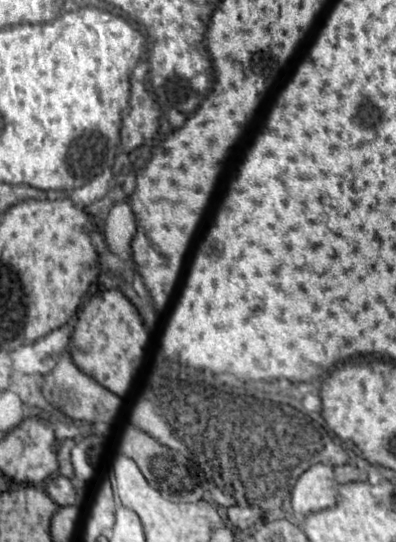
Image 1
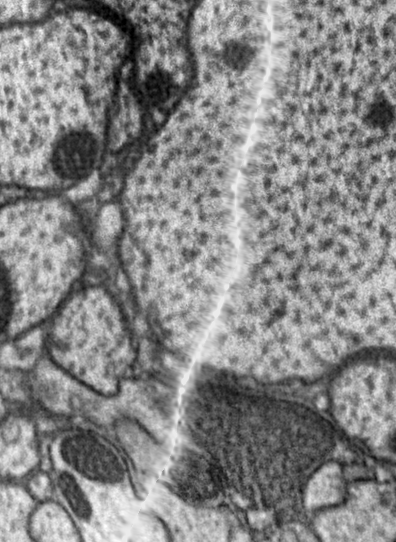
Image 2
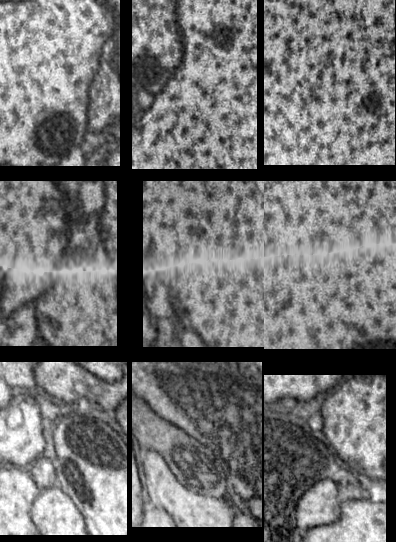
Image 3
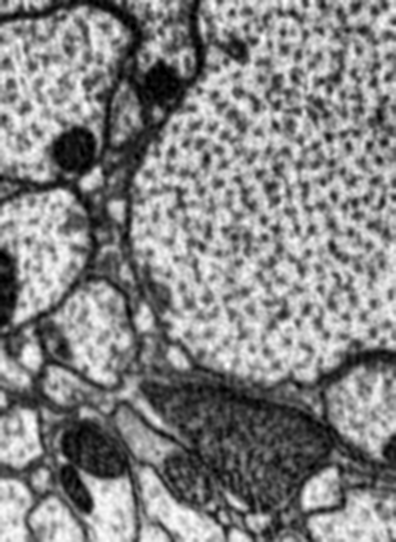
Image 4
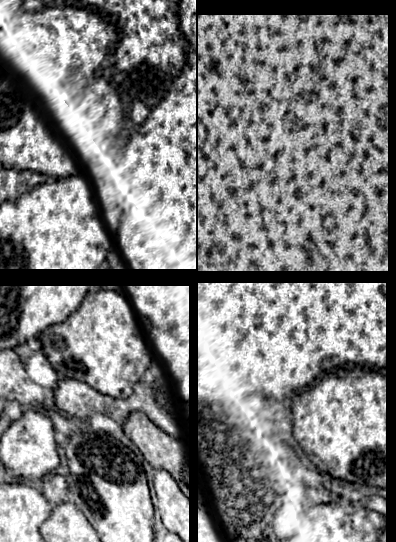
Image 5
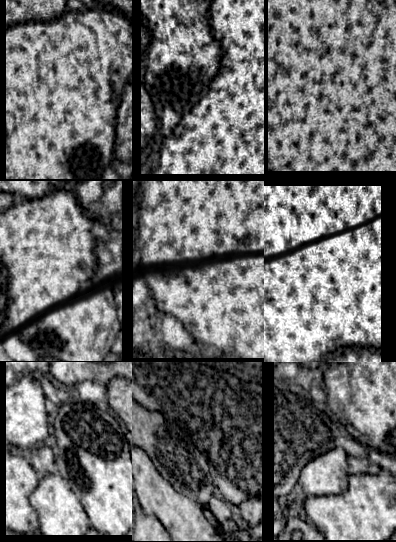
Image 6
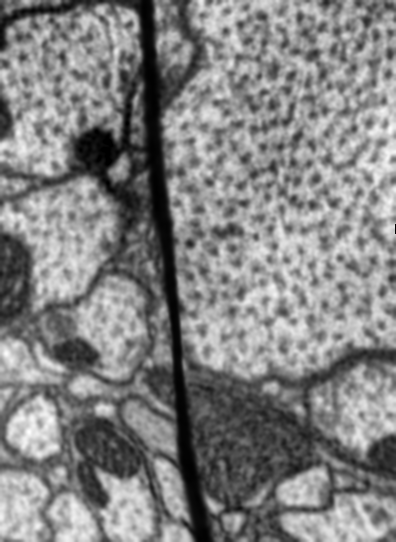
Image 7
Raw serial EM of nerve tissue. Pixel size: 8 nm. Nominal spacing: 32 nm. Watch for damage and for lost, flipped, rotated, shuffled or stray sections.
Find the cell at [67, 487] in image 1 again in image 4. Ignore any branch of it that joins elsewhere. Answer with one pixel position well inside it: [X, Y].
[40, 479]

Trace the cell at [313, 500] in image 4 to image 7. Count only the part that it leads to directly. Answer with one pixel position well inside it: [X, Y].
[309, 488]

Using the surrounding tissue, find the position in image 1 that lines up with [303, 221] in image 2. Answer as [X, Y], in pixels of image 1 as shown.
[284, 218]

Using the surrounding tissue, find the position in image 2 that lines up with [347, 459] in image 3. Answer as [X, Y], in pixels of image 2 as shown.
[353, 439]

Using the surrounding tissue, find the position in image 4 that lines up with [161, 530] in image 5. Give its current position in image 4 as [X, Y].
[144, 522]

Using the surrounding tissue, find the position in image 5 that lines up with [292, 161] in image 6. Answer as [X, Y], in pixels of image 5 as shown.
[256, 182]

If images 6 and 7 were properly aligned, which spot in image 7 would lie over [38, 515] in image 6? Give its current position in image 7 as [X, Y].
[52, 530]

